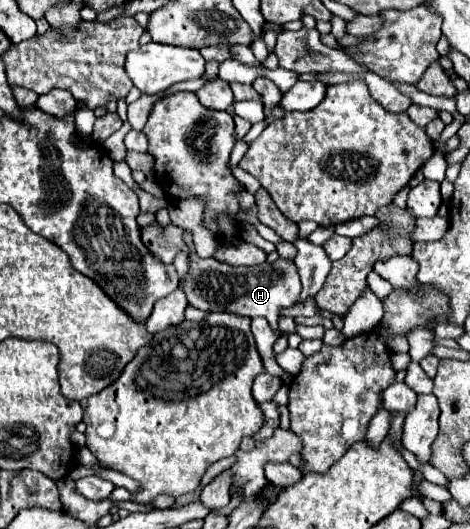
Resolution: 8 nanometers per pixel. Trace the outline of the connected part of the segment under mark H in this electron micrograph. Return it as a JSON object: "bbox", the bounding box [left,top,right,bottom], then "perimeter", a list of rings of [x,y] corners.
{"bbox":[180,257,300,327],"perimeter":[[[190,257],[188,273],[180,281],[188,305],[202,311],[226,311],[240,317],[264,317],[270,327],[276,327],[278,311],[292,307],[300,295],[300,279],[292,261],[278,259],[276,263],[262,263],[256,267],[230,267],[216,259]]]}

